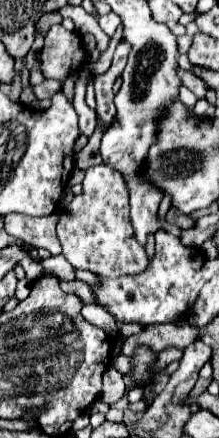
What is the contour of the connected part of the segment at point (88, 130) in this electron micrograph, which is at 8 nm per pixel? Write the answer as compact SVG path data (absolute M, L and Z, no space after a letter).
M79 77L79 79L77 79L77 95L75 95L75 101L73 101L73 103L75 103L77 115L79 115L79 131L89 137L89 135L93 133L93 129L95 129L97 113L95 113L91 107L87 107L87 103L85 103L86 86L87 81Z

